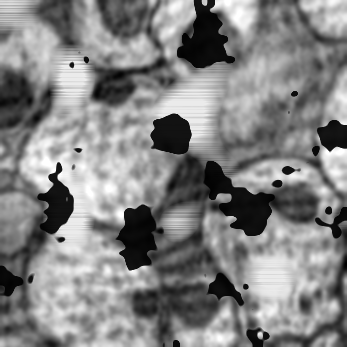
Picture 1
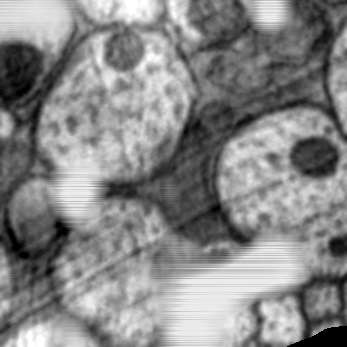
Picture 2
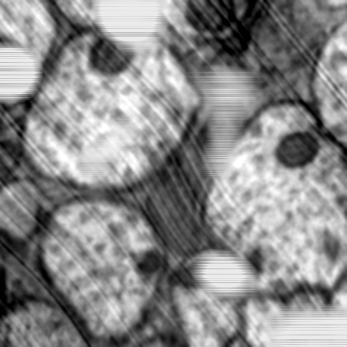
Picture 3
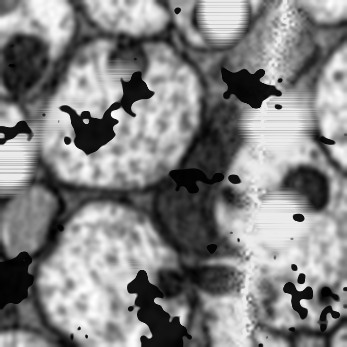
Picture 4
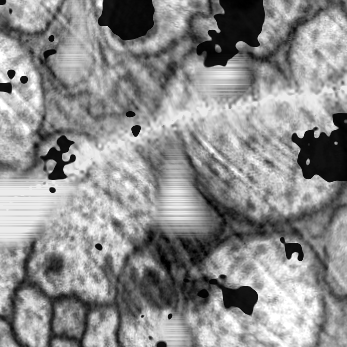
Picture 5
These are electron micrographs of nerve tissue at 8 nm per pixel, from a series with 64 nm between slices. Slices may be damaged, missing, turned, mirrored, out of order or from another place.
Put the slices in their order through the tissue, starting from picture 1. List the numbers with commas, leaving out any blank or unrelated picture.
1, 4, 2, 5, 3

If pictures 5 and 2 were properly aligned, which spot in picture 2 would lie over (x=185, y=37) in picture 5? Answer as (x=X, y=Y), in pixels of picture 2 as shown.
(x=169, y=19)

